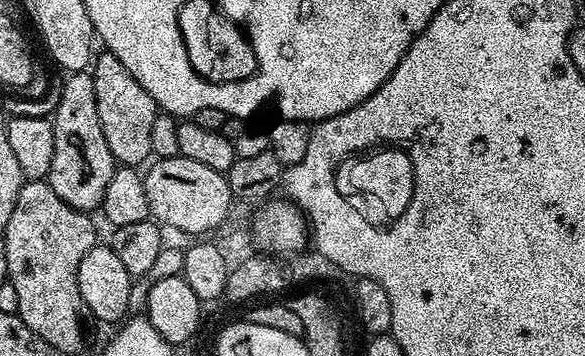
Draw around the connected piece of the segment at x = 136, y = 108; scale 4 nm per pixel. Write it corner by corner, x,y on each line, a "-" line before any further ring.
103,50
101,54
92,63
100,129
104,129
104,141
108,141
115,164
137,168
138,163
145,164
151,158
152,124
156,122
160,109
152,93
148,93
148,89
144,89
144,85
140,85
140,81
136,81
136,77
132,77
132,73
128,73
120,61
116,61
111,51

